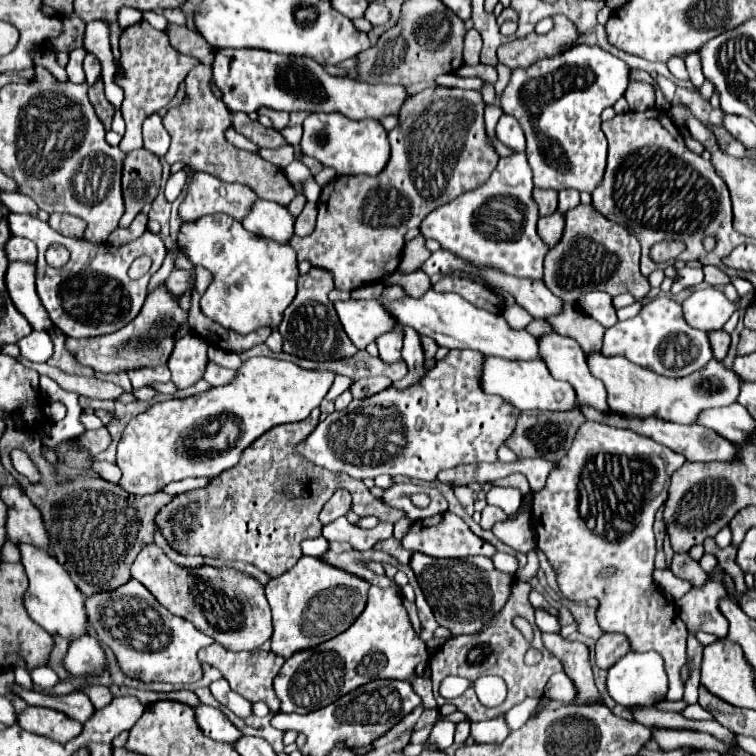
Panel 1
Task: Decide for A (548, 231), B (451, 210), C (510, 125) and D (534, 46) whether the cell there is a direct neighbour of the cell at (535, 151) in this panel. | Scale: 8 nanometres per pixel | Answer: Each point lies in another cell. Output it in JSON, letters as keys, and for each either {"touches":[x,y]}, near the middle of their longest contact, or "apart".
{"A":"apart","B":{"touches":[530,169]},"C":{"touches":[520,127]},"D":{"touches":[544,56]}}

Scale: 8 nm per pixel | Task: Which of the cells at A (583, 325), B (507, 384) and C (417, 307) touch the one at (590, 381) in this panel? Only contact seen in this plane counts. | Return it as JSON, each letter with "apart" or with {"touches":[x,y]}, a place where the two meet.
{"A":{"touches":[572,339]},"B":{"touches":[560,379]},"C":{"touches":[538,348]}}

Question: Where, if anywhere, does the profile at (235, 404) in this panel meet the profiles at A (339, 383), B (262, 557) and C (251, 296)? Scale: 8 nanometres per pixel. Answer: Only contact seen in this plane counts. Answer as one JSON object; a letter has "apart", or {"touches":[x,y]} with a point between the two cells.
{"A":{"touches":[330,386]},"B":{"touches":[264,434]},"C":"apart"}

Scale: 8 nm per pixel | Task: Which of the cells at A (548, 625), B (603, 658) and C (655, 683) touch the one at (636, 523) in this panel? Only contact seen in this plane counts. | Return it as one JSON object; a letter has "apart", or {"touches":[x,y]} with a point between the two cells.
{"A":"apart","B":{"touches":[621,634]},"C":{"touches":[663,665]}}

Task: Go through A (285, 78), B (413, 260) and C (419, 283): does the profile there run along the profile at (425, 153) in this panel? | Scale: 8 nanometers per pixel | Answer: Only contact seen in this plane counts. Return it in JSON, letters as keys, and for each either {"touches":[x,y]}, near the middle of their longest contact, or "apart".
{"A":{"touches":[402,104]},"B":{"touches":[401,254]},"C":{"touches":[389,273]}}

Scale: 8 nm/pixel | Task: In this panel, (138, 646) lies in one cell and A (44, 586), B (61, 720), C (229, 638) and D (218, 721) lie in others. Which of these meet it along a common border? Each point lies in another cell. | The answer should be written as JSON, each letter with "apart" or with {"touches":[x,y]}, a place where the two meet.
{"A":{"touches":[85,609]},"B":"apart","C":{"touches":[172,612]},"D":"apart"}

